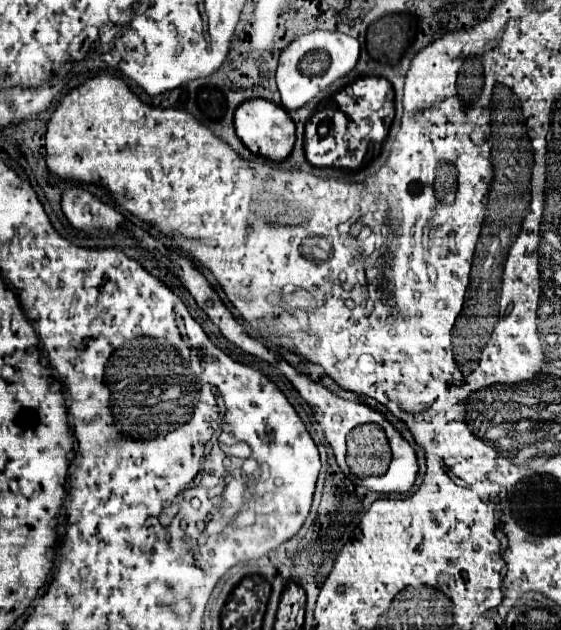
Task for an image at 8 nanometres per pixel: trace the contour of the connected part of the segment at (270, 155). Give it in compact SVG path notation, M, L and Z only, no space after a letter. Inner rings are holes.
M249 99L249 101L241 103L239 109L235 111L235 129L237 129L237 135L243 141L243 145L253 155L261 155L275 163L285 161L295 143L295 123L291 121L289 113L285 113L283 107L279 107L267 99Z

